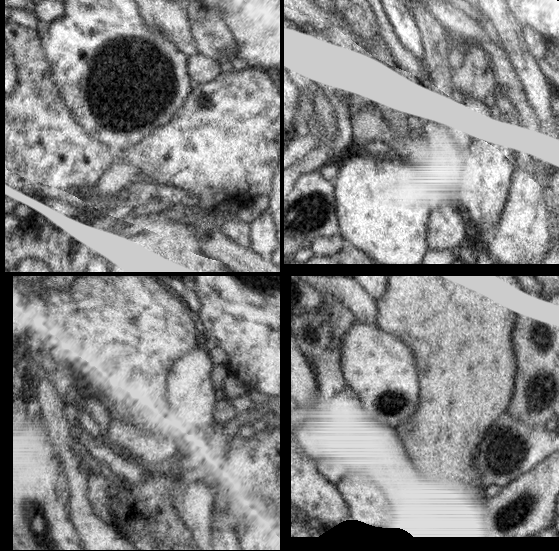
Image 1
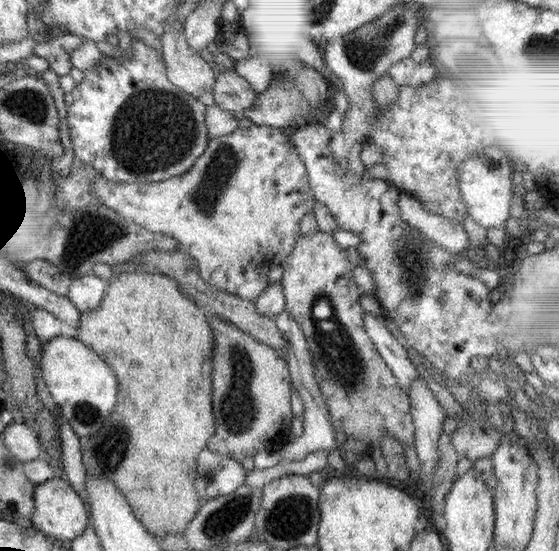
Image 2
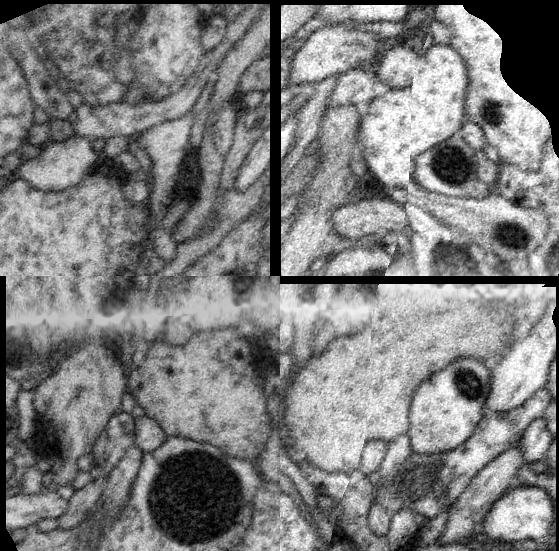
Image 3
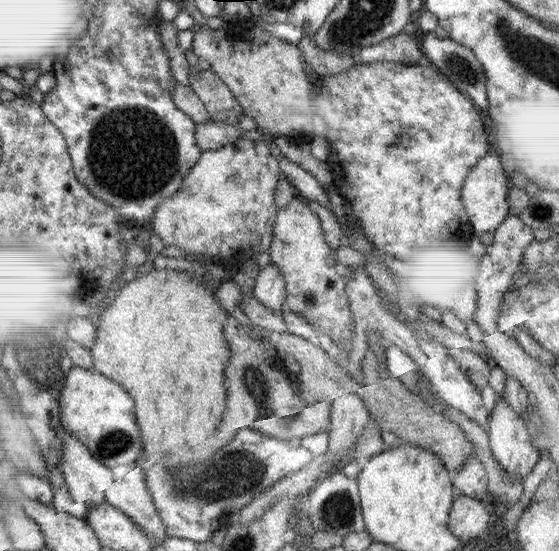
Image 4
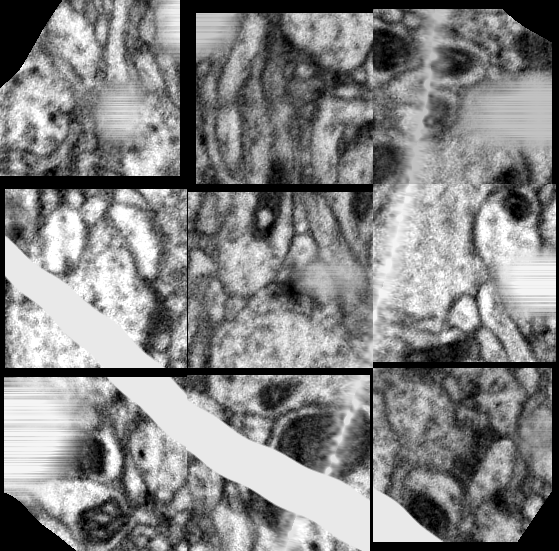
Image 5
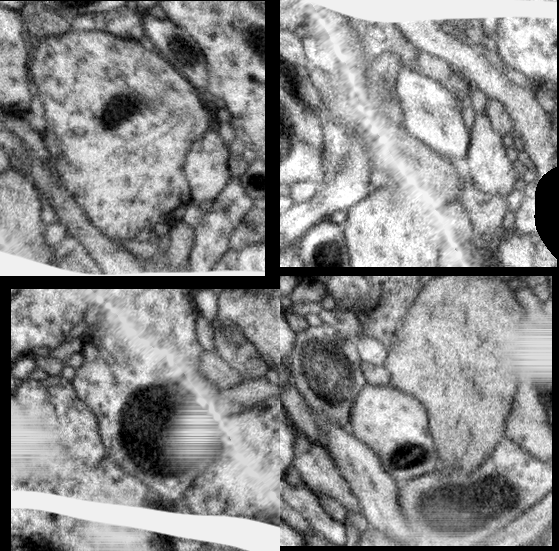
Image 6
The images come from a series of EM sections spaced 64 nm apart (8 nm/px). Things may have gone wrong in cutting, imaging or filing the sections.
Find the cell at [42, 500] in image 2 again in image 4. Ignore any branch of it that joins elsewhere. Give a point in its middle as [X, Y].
[118, 533]

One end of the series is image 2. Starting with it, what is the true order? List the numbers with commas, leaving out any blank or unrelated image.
2, 5, 1, 3, 4, 6

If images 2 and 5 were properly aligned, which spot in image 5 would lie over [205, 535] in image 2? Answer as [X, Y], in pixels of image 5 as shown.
[467, 62]

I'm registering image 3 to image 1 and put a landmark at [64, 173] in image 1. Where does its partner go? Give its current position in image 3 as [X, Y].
[286, 530]

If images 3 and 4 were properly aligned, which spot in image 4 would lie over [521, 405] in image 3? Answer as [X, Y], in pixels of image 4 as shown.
[67, 483]

